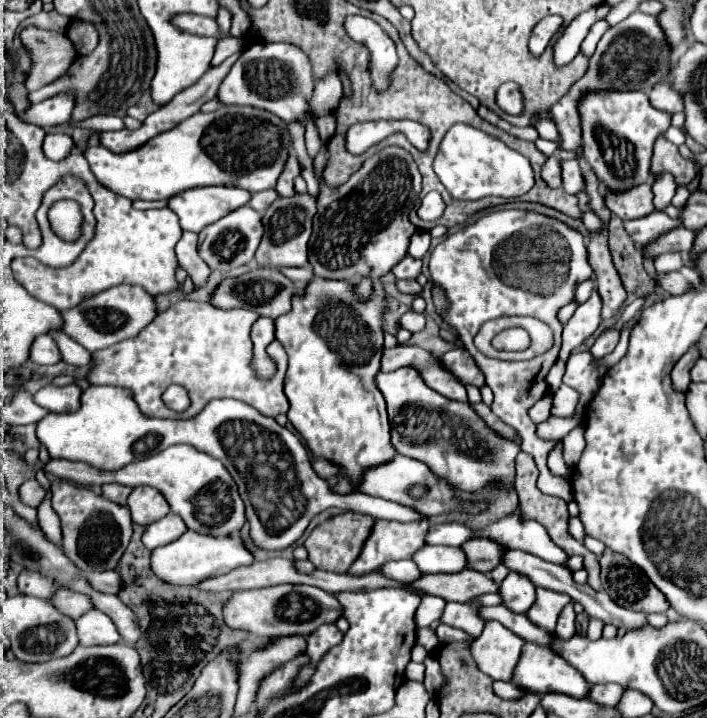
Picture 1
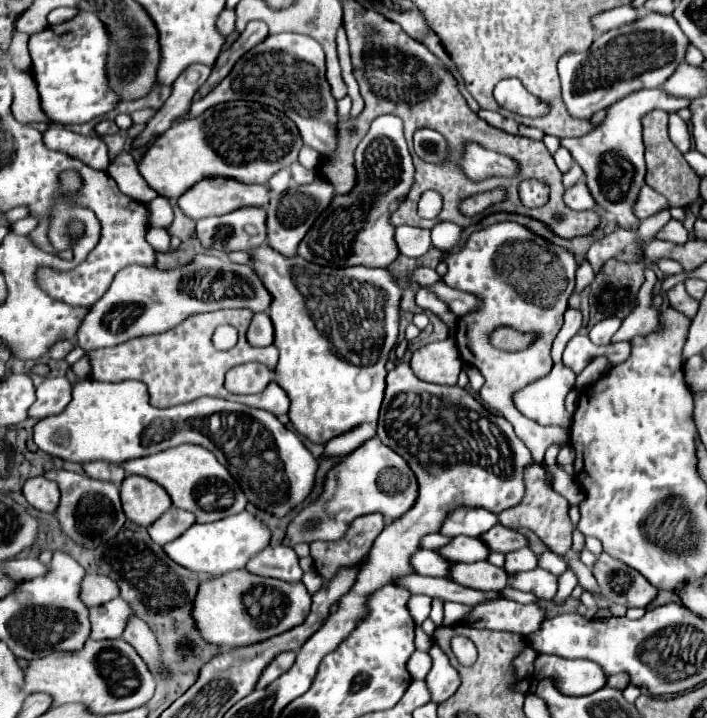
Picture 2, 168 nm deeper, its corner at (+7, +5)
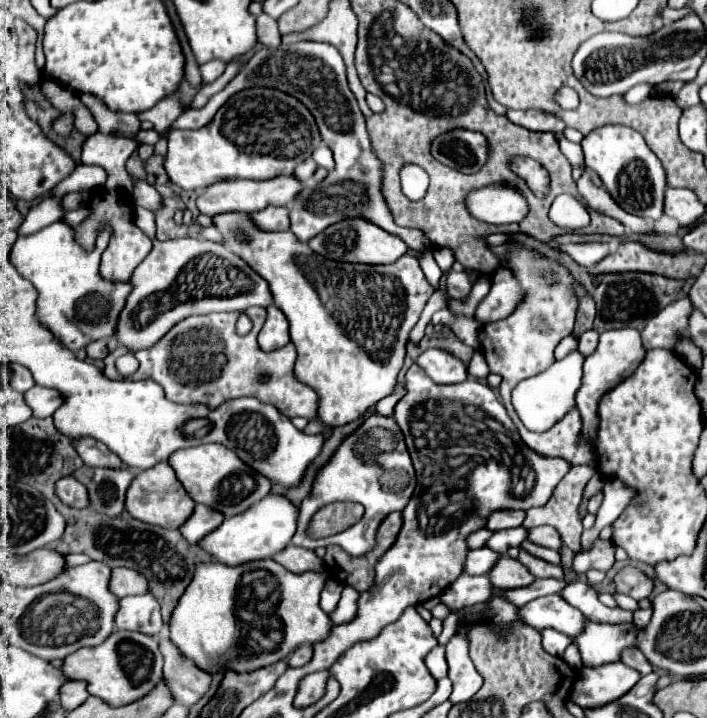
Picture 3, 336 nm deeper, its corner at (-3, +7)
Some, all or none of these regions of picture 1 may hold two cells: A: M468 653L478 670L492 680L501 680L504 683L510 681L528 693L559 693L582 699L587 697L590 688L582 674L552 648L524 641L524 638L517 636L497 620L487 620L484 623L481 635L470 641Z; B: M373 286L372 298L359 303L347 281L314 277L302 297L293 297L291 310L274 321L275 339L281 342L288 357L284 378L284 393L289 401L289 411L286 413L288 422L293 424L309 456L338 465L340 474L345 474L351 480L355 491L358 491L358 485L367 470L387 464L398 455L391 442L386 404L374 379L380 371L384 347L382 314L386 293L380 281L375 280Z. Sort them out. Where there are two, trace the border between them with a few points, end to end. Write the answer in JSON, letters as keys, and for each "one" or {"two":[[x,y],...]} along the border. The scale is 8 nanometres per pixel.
{"A":{"two":[[524,641],[517,661],[510,680]]},"B":"one"}

